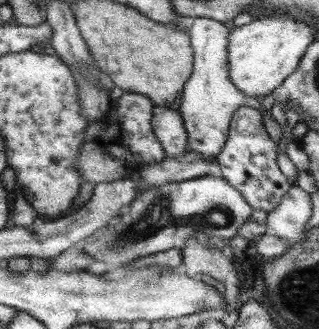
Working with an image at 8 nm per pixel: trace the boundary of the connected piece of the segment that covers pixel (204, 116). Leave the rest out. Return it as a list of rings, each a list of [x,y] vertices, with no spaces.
[[[205,17],[195,18],[186,32],[192,47],[192,73],[183,85],[180,108],[177,111],[180,113],[187,134],[187,150],[201,154],[204,160],[215,161],[213,157],[221,151],[227,139],[231,118],[235,116],[234,111],[241,105],[259,111],[265,131],[277,144],[282,137],[282,126],[271,118],[269,110],[265,111],[262,108],[260,104],[262,97],[248,98],[241,95],[241,91],[233,87],[233,83],[229,83],[227,44],[230,31],[227,29],[227,24]]]

